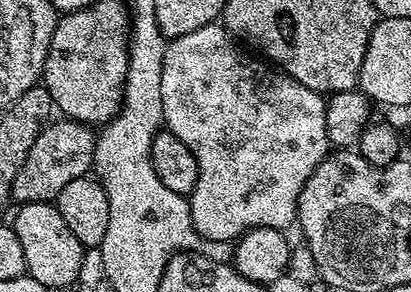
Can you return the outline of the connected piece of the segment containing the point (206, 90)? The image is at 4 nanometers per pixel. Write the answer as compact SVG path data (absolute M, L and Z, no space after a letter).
M214 24L203 28L195 28L195 32L187 32L187 36L172 39L166 45L165 55L163 56L163 76L161 77L163 112L161 116L164 125L171 132L175 132L175 136L179 136L179 140L183 140L183 144L187 144L187 148L191 148L191 152L199 164L199 180L195 184L193 193L188 195L189 211L193 217L193 227L197 229L199 236L206 243L229 241L229 243L232 243L248 233L249 230L259 228L277 229L282 232L288 231L288 226L292 227L297 221L297 201L299 200L299 192L303 192L303 184L307 184L307 180L313 175L315 168L327 157L331 150L329 137L327 136L325 98L316 94L311 88L307 88L307 84L299 84L299 80L295 80L289 74L281 73L268 61L262 60L252 53L249 53L250 55L244 54L240 48L242 49L238 39L234 38L225 29L224 25Z

